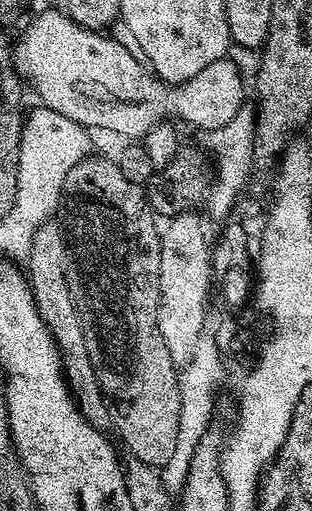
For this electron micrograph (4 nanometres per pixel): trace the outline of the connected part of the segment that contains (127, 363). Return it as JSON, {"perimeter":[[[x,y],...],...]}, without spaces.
{"perimeter":[[[97,154],[87,156],[68,170],[62,191],[64,208],[70,211],[68,236],[72,241],[69,245],[72,259],[66,277],[84,330],[88,358],[102,395],[106,397],[109,423],[114,423],[119,438],[126,443],[133,459],[160,470],[168,458],[176,454],[182,389],[179,369],[172,362],[172,354],[168,354],[168,346],[164,346],[164,338],[160,338],[158,325],[158,275],[162,249],[159,221],[150,208],[143,185],[128,182],[113,159],[105,160]]]}

